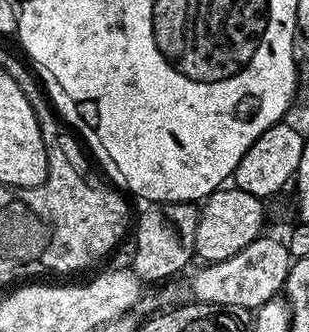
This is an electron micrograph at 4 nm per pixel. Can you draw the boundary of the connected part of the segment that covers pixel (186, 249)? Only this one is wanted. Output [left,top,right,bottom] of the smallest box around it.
[129,200,199,285]

